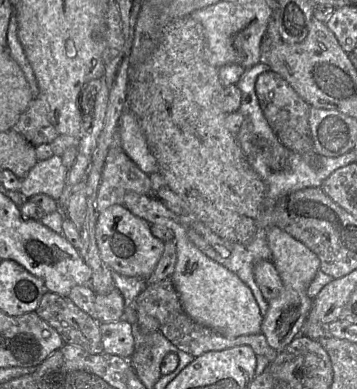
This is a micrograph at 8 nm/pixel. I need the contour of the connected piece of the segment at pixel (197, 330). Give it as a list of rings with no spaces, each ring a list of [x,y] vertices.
[[[167,277],[159,282],[148,284],[143,291],[141,291],[138,296],[135,298],[133,303],[136,305],[136,322],[137,322],[137,310],[143,310],[147,314],[155,317],[159,321],[159,331],[178,349],[183,352],[186,352],[194,357],[197,357],[208,351],[220,351],[227,348],[231,348],[239,345],[248,345],[250,346],[256,355],[265,356],[271,363],[277,356],[278,352],[273,349],[266,341],[266,338],[262,332],[257,334],[242,335],[235,338],[225,337],[218,332],[201,325],[193,321],[184,311],[182,304],[180,302],[178,293],[174,287],[171,277]]]

